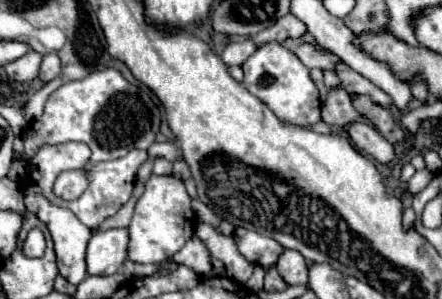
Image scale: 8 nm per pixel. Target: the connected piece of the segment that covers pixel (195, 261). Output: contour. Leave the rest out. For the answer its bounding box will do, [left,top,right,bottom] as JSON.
[167,236,211,276]

